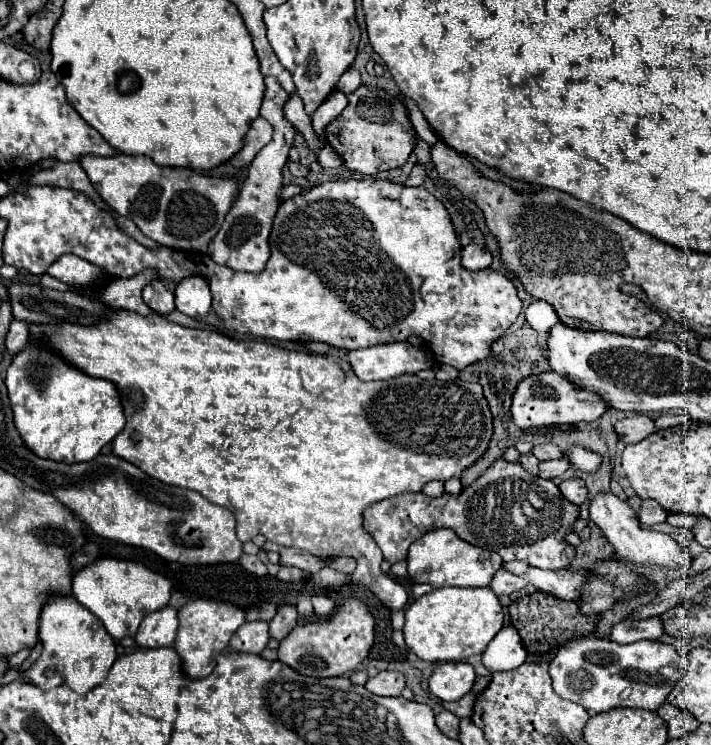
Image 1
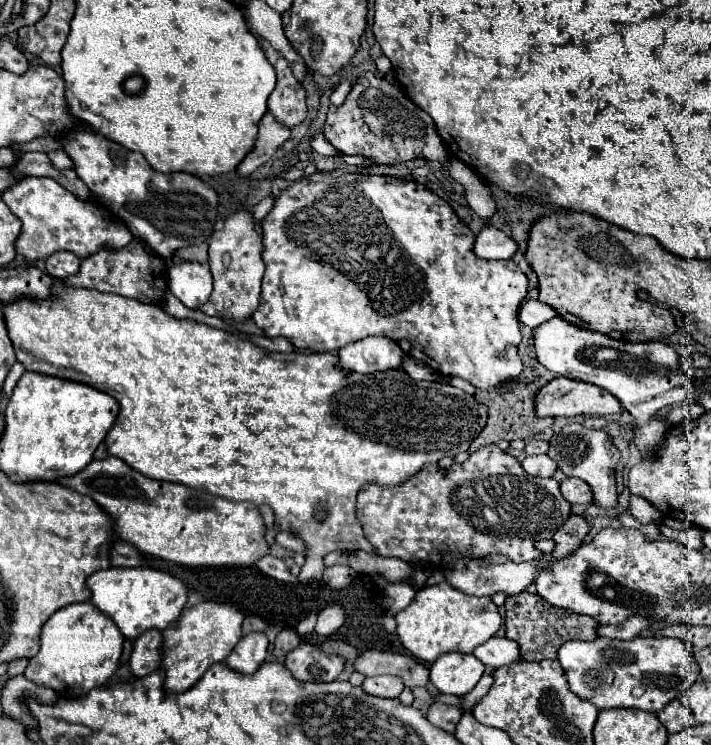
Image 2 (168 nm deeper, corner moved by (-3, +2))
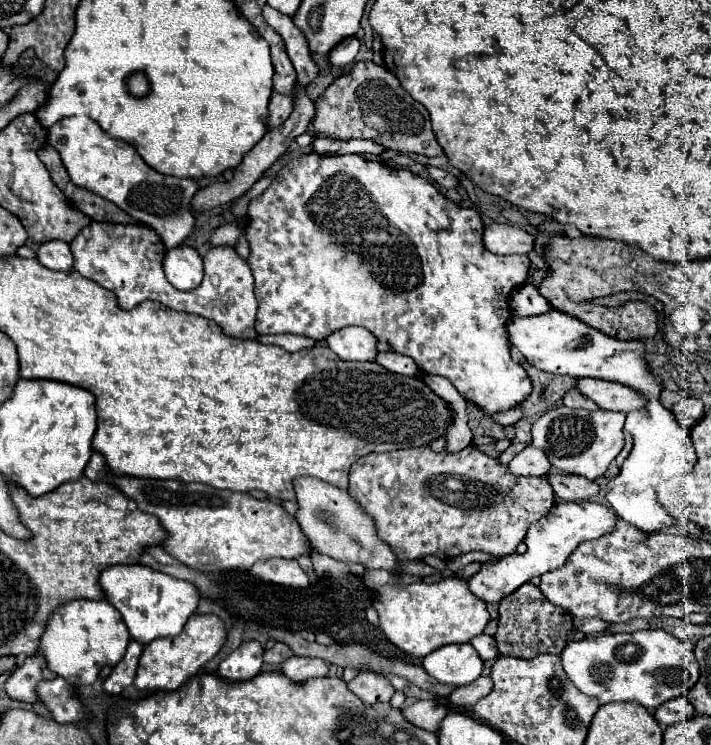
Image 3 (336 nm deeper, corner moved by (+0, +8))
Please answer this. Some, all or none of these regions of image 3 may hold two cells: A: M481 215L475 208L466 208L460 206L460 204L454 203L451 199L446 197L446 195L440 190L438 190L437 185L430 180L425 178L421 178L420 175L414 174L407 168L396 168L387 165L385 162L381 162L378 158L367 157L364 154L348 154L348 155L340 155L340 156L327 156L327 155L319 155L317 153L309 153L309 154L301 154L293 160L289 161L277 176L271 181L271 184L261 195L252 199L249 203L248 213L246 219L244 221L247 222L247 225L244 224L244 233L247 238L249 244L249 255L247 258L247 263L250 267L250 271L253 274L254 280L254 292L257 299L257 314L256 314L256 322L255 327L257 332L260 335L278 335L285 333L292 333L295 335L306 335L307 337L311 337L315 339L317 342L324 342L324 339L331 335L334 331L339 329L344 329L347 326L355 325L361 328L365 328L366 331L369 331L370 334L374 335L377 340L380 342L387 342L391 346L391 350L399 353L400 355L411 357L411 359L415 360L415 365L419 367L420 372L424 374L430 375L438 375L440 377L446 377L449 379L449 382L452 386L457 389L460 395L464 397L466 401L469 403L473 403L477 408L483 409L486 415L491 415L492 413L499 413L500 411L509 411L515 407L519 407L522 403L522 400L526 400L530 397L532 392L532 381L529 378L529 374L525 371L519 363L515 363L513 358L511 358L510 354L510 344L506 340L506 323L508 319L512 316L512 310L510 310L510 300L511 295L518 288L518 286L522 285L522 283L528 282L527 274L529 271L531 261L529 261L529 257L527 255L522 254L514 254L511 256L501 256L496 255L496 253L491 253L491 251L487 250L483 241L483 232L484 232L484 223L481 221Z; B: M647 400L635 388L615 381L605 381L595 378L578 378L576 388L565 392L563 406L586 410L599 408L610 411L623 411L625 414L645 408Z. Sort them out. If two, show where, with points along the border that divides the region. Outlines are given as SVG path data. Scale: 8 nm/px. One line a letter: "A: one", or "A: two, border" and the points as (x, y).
A: one
B: two, border (576, 387), (588, 396), (600, 407)

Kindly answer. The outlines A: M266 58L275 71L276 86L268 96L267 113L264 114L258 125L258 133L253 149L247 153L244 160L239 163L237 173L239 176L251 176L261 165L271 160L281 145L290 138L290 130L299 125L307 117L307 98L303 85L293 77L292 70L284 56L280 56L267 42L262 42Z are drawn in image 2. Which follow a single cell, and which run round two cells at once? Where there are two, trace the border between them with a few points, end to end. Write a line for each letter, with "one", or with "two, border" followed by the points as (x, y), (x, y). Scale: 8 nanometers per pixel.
A: two, border (267, 112), (279, 124), (282, 124), (289, 130)

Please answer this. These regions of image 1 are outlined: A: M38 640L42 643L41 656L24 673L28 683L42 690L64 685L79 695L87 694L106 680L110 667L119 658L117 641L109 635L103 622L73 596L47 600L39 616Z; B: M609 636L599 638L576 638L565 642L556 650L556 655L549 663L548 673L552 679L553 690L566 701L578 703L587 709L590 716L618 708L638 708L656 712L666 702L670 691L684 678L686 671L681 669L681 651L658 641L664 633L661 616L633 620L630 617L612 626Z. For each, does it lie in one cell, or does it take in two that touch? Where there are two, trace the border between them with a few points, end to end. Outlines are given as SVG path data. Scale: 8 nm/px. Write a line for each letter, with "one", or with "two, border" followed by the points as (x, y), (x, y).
A: one
B: two, border (606, 637), (620, 644), (642, 639), (657, 640)

